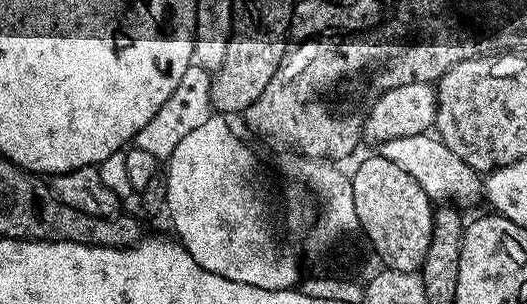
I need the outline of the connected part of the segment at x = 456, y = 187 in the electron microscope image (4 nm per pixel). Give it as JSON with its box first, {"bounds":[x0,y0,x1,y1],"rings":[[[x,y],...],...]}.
{"bounds":[379,133,483,207],"rings":[[[429,133],[419,135],[403,135],[403,139],[387,139],[380,142],[379,156],[391,159],[391,163],[403,167],[423,191],[427,191],[430,201],[434,203],[452,203],[458,207],[473,205],[483,197],[483,177],[477,170],[472,169],[451,147],[447,147],[440,137]]]}

